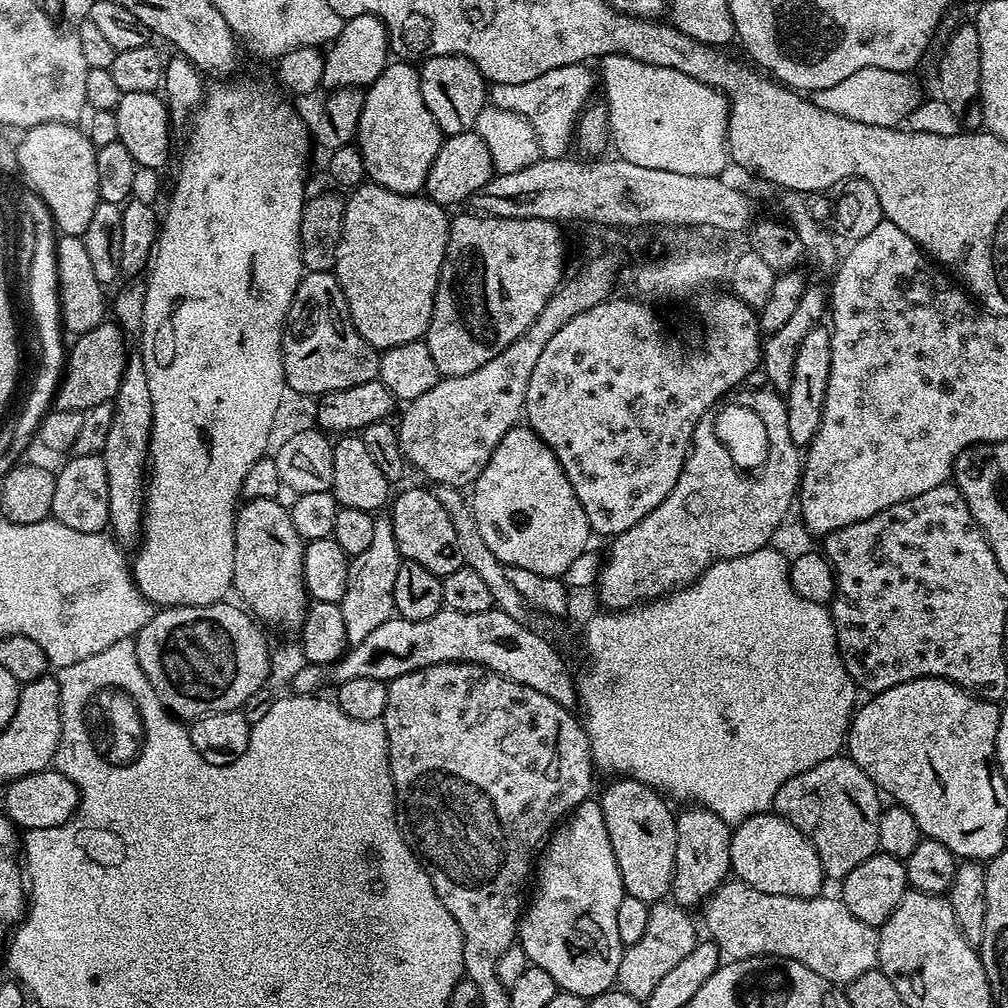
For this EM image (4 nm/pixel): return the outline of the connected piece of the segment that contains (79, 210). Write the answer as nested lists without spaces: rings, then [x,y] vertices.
[[[39,124],[27,129],[24,136],[15,145],[19,175],[29,184],[31,191],[44,200],[45,206],[52,215],[55,227],[65,236],[83,237],[86,226],[94,214],[94,206],[100,204],[98,194],[98,166],[96,165],[97,148],[90,142],[87,131],[76,124]]]

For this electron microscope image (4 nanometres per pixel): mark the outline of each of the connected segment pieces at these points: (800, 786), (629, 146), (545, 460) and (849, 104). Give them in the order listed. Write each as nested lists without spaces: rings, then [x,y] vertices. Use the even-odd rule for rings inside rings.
[[[841,754],[826,762],[818,762],[818,766],[802,774],[794,774],[794,778],[782,782],[778,794],[774,794],[772,808],[775,815],[790,822],[801,834],[811,839],[814,850],[822,862],[825,877],[829,881],[840,882],[846,874],[850,874],[850,870],[862,866],[862,862],[866,862],[866,858],[873,856],[879,849],[878,822],[882,811],[880,800],[882,801],[882,796],[875,782],[852,759]]]
[[[606,56],[603,57],[604,80],[602,76],[602,88],[604,84],[604,96],[608,109],[608,130],[610,133],[610,144],[615,155],[626,162],[635,162],[637,166],[650,166],[650,170],[674,170],[674,174],[690,174],[691,176],[718,176],[723,177],[724,171],[730,168],[730,157],[728,154],[728,110],[730,101],[725,93],[719,92],[709,84],[690,78],[673,68],[662,66],[650,66],[638,62],[629,56]]]
[[[527,426],[512,428],[502,442],[498,442],[482,474],[478,474],[475,484],[471,485],[470,507],[478,522],[478,534],[482,534],[486,546],[490,546],[490,554],[505,566],[522,567],[533,574],[560,578],[589,547],[586,510],[582,510],[582,502],[578,502],[578,494],[574,494],[574,486],[570,486],[570,478],[566,478],[556,453]]]
[[[867,68],[850,74],[850,78],[838,82],[835,86],[826,86],[826,90],[811,93],[814,106],[830,110],[830,114],[842,114],[842,118],[854,118],[854,122],[866,122],[866,126],[897,127],[907,121],[911,112],[921,104],[920,88],[906,72],[891,72],[881,68]]]

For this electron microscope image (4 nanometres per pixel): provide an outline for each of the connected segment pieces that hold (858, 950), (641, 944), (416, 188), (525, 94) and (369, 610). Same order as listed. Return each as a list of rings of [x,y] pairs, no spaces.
[[[732,878],[721,884],[719,890],[708,897],[706,903],[703,905],[702,911],[704,911],[704,924],[708,927],[709,933],[707,932],[707,935],[713,944],[720,947],[721,953],[723,953],[728,960],[749,960],[755,956],[783,956],[785,960],[797,960],[806,966],[810,966],[810,970],[814,970],[814,974],[822,974],[822,978],[826,978],[831,984],[837,986],[847,986],[851,984],[852,981],[858,979],[863,972],[873,971],[880,963],[880,959],[878,958],[878,942],[880,938],[877,929],[873,927],[873,925],[858,922],[858,918],[854,918],[854,914],[850,914],[850,910],[846,910],[843,900],[839,898],[833,898],[833,900],[831,900],[827,894],[811,896],[809,900],[806,898],[790,898],[782,894],[762,894],[762,890],[754,890],[749,884],[744,884],[742,881]]]
[[[656,902],[649,907],[645,933],[638,942],[627,945],[621,954],[615,982],[619,991],[641,1002],[654,994],[654,986],[658,986],[667,972],[674,970],[674,966],[678,966],[678,962],[682,962],[698,942],[696,924],[688,916],[691,915],[675,902]]]
[[[390,62],[364,92],[360,125],[356,140],[362,154],[367,179],[407,196],[419,193],[430,174],[434,158],[438,158],[442,133],[434,114],[422,102],[420,74],[412,62]]]
[[[587,63],[558,66],[558,70],[546,70],[538,78],[521,84],[492,84],[490,100],[493,105],[515,111],[528,120],[538,138],[538,146],[543,159],[565,158],[574,144],[577,117],[593,99],[592,87],[598,80],[592,77]]]
[[[384,514],[377,515],[369,548],[349,559],[346,594],[339,602],[342,618],[346,622],[346,638],[349,645],[362,642],[362,638],[369,636],[376,627],[382,626],[382,622],[393,619],[396,610],[394,582],[398,578],[398,566],[401,562],[400,551],[394,542],[391,519]]]

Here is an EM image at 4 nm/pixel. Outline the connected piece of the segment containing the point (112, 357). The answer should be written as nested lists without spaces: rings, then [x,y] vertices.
[[[115,322],[99,324],[94,326],[94,330],[75,337],[66,356],[66,367],[56,391],[54,407],[84,413],[90,406],[98,406],[98,402],[115,401],[127,364],[128,350],[124,339],[124,330]]]

